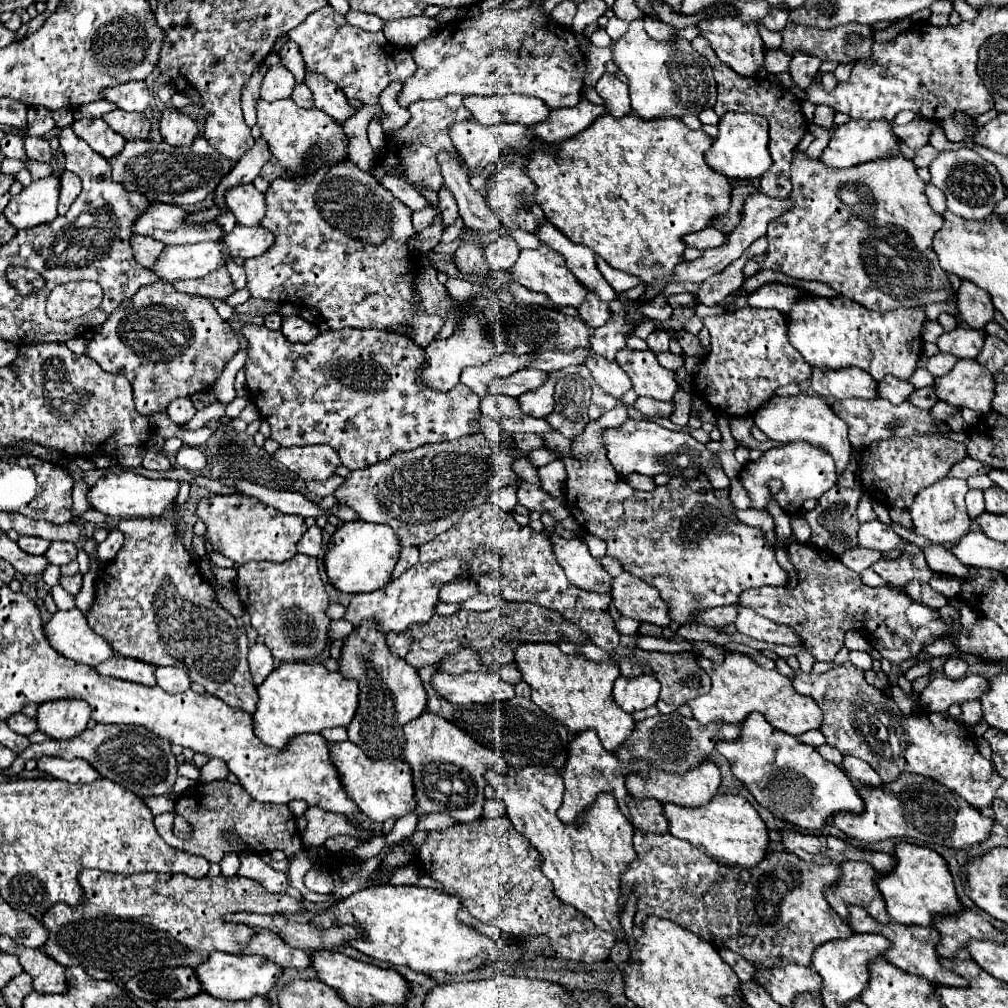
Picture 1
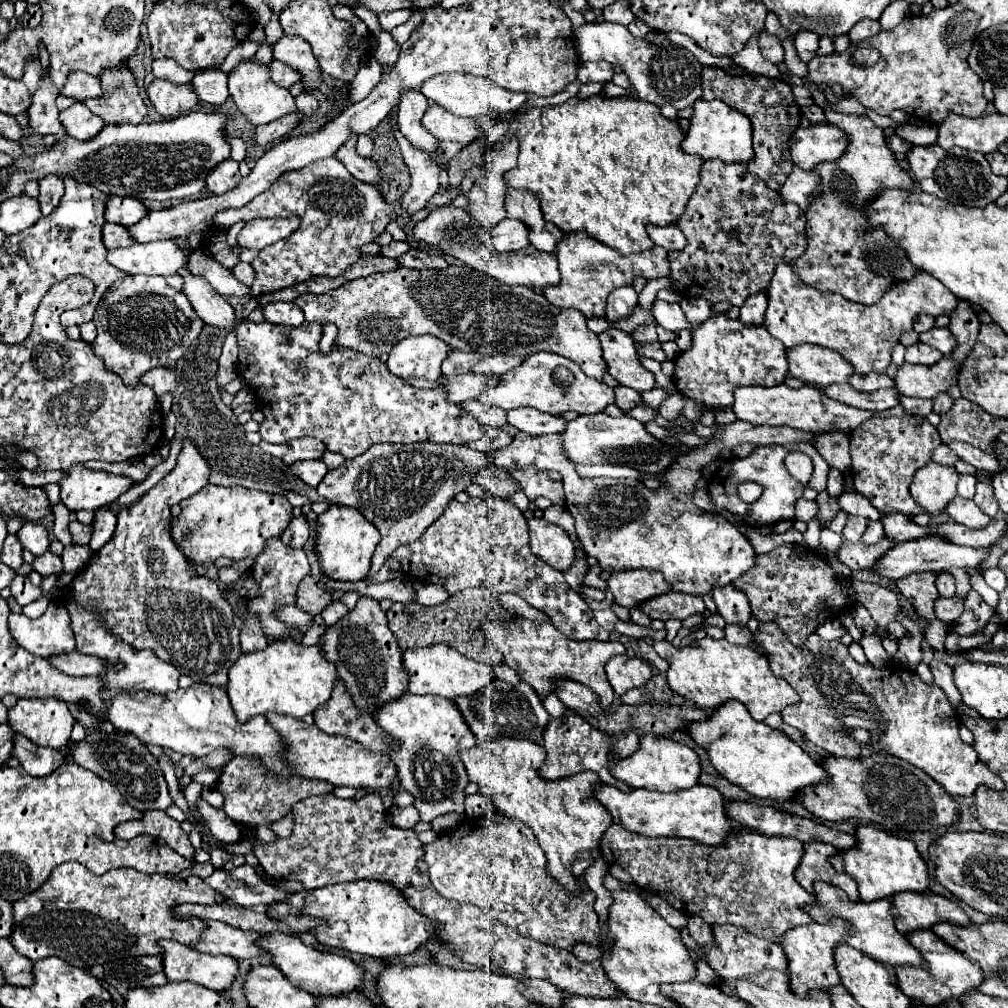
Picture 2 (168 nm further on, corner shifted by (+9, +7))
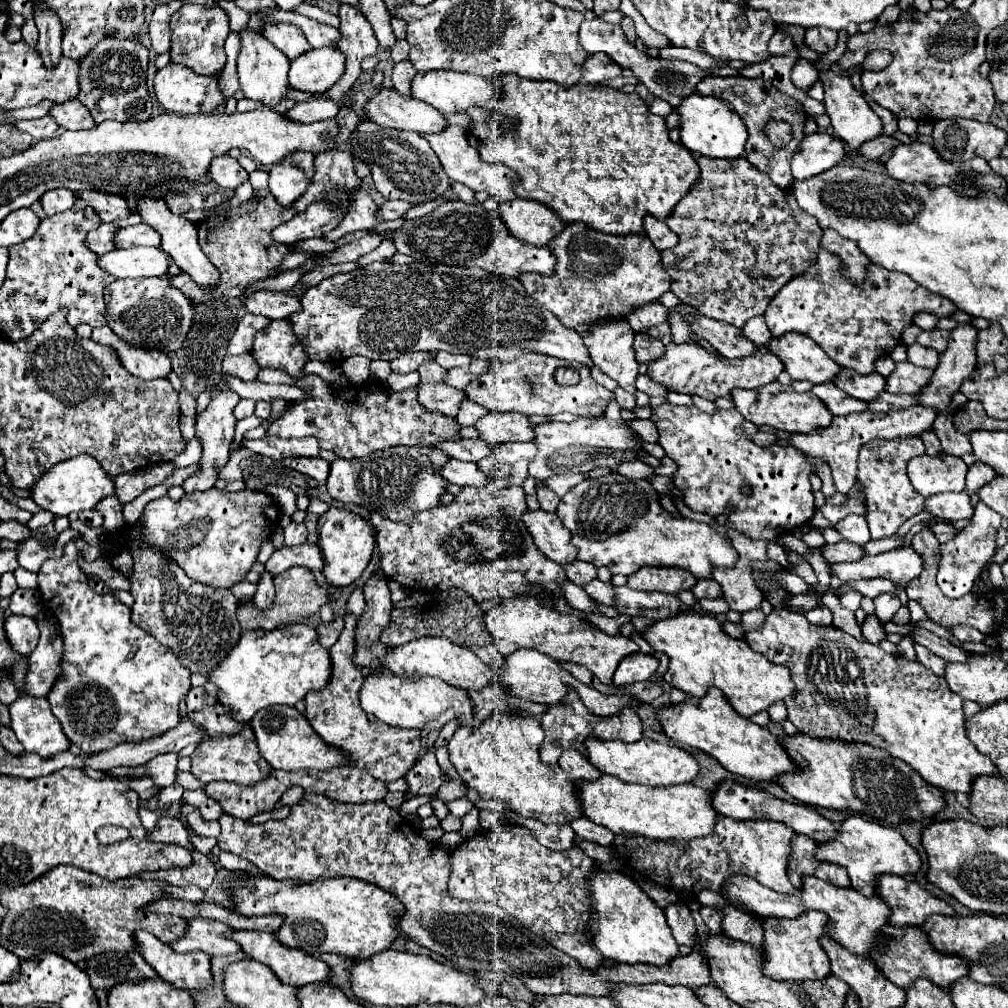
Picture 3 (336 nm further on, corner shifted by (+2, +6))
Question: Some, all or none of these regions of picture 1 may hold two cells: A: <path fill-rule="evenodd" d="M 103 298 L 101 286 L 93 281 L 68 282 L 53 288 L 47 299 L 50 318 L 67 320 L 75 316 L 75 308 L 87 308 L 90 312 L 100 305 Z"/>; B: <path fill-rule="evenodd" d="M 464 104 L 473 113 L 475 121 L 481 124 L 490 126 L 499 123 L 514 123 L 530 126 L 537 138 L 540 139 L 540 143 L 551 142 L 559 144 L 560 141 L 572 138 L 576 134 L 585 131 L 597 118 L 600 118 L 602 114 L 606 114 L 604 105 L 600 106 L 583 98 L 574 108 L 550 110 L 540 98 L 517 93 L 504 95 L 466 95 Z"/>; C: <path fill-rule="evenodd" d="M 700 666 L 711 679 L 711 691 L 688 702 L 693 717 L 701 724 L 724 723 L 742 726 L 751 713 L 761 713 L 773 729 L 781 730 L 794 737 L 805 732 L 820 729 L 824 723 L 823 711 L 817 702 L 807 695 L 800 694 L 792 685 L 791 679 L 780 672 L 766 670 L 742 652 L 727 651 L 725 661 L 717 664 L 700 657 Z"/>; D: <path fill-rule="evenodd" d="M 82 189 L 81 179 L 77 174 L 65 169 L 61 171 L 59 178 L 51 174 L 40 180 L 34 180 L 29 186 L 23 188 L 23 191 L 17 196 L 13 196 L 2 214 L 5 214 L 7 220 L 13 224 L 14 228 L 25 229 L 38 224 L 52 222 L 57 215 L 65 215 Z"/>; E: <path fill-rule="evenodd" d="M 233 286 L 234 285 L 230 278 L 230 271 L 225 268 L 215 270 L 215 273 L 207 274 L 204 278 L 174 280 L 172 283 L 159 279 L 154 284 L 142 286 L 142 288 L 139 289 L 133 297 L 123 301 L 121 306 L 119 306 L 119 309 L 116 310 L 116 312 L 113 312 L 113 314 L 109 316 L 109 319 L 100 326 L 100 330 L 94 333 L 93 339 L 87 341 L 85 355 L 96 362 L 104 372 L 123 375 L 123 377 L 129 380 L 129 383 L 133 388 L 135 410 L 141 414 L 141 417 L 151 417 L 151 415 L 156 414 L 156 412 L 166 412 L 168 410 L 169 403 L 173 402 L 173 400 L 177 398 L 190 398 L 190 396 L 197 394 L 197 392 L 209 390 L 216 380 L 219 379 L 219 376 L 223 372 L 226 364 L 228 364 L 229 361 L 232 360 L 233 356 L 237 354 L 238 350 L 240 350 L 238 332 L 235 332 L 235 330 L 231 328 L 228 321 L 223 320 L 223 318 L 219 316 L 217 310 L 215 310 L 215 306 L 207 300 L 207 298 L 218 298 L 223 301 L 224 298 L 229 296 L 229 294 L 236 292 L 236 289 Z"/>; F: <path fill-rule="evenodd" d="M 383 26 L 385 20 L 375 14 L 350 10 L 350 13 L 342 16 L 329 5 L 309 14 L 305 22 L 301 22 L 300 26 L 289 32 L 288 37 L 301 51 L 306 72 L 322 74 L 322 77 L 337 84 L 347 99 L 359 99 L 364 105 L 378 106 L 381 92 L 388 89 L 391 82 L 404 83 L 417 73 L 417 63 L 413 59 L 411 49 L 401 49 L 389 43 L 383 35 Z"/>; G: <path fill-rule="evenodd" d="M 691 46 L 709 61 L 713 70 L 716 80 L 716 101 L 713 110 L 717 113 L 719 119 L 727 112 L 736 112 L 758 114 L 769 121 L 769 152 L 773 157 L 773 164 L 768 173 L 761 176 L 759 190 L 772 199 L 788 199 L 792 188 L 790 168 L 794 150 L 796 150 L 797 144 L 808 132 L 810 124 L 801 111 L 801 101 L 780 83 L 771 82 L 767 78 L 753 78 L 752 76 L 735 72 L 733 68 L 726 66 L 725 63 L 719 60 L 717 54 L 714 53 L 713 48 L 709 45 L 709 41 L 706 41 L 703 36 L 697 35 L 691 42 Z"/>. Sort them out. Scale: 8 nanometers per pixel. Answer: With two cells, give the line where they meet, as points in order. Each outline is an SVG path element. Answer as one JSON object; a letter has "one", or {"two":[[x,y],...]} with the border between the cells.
{"A":"one","B":{"two":[[551,110],[543,121],[530,126]]},"C":"one","D":{"two":[[59,178],[58,196],[58,214]]},"E":{"two":[[172,283],[172,286],[177,291],[206,298]]},"F":{"two":[[345,16],[349,23],[362,29],[371,32],[381,31]]},"G":"one"}

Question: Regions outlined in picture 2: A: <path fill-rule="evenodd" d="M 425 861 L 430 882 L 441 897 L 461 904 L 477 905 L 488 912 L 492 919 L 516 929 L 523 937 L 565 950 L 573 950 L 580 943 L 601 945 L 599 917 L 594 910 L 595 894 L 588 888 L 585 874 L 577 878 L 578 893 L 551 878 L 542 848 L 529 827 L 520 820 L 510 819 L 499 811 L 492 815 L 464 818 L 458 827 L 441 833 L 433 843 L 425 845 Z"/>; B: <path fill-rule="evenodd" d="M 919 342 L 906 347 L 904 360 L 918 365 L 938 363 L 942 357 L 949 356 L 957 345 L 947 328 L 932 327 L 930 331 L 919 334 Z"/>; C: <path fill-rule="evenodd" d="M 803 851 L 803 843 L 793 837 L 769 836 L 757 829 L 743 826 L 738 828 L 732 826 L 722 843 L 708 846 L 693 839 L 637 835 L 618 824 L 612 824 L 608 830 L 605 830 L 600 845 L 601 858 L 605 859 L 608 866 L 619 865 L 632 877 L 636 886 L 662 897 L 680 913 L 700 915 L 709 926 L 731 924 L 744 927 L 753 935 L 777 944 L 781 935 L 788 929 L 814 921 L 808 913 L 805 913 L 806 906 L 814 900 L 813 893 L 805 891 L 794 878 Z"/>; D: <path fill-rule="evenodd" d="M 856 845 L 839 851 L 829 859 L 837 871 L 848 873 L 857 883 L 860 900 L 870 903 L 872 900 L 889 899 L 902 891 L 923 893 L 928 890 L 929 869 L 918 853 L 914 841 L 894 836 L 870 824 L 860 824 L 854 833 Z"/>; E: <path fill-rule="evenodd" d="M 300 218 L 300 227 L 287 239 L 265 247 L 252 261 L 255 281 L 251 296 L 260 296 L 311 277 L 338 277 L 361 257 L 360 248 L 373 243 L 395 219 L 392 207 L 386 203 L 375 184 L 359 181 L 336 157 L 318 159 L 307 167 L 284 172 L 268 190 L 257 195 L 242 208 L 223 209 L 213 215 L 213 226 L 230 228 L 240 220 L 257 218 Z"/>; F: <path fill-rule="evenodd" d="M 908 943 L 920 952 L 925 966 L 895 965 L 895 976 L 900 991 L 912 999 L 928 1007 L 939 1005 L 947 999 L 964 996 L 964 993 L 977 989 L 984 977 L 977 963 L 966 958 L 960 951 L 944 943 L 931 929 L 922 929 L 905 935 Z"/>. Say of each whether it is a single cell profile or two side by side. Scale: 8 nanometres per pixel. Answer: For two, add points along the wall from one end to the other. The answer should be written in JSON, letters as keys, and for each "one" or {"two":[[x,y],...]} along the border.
{"A":"one","B":{"two":[[918,342],[928,344],[945,355]]},"C":"one","D":"one","E":"one","F":"one"}

